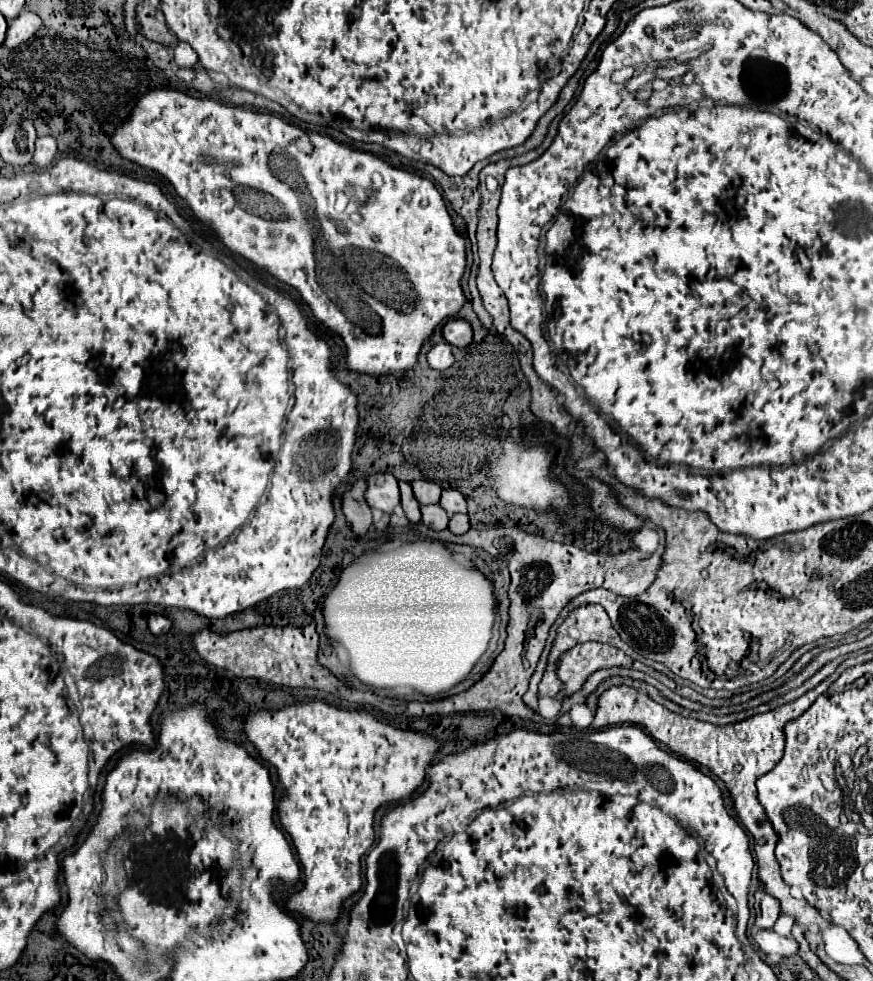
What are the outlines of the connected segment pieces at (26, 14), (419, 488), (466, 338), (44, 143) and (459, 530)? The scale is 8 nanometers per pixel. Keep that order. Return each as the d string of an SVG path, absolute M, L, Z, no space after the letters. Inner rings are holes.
M22 11L16 19L10 21L8 25L8 31L6 31L6 41L4 45L8 49L14 49L18 47L20 43L28 41L42 25L42 19L36 15L36 13L30 13L30 11Z
M414 481L412 489L414 489L414 495L420 505L432 505L432 503L440 501L442 487L432 481Z
M448 319L442 327L444 339L454 347L466 347L472 341L472 327L464 319Z
M46 135L46 137L38 137L36 139L36 153L34 153L34 165L44 169L52 163L56 155L56 139L52 135Z
M452 515L450 517L450 523L448 523L448 529L454 533L454 535L462 535L470 529L470 523L468 523L468 515Z

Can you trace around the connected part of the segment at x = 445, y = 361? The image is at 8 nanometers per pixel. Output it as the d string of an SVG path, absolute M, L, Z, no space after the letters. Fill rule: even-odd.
M436 343L430 351L428 351L428 363L432 369L444 371L454 363L452 357L452 347L448 343Z

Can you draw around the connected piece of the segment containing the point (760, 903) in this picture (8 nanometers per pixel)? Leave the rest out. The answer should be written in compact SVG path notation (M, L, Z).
M760 887L754 895L754 911L756 911L756 927L772 929L780 915L780 901L770 893L766 893L764 887Z

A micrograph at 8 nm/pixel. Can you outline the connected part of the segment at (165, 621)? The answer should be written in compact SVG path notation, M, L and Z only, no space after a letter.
M150 615L148 619L148 627L154 635L162 635L162 633L168 633L172 629L172 621L164 615Z

